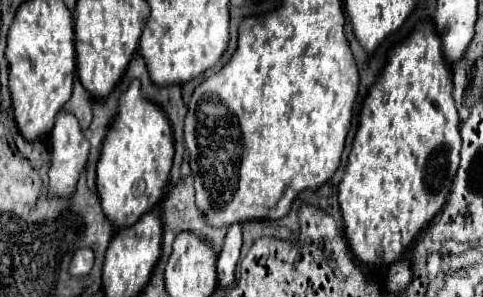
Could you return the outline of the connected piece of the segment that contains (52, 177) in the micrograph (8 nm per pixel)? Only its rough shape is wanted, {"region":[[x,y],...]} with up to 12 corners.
{"region":[[69,111],[51,131],[49,195],[71,195],[89,141]]}

